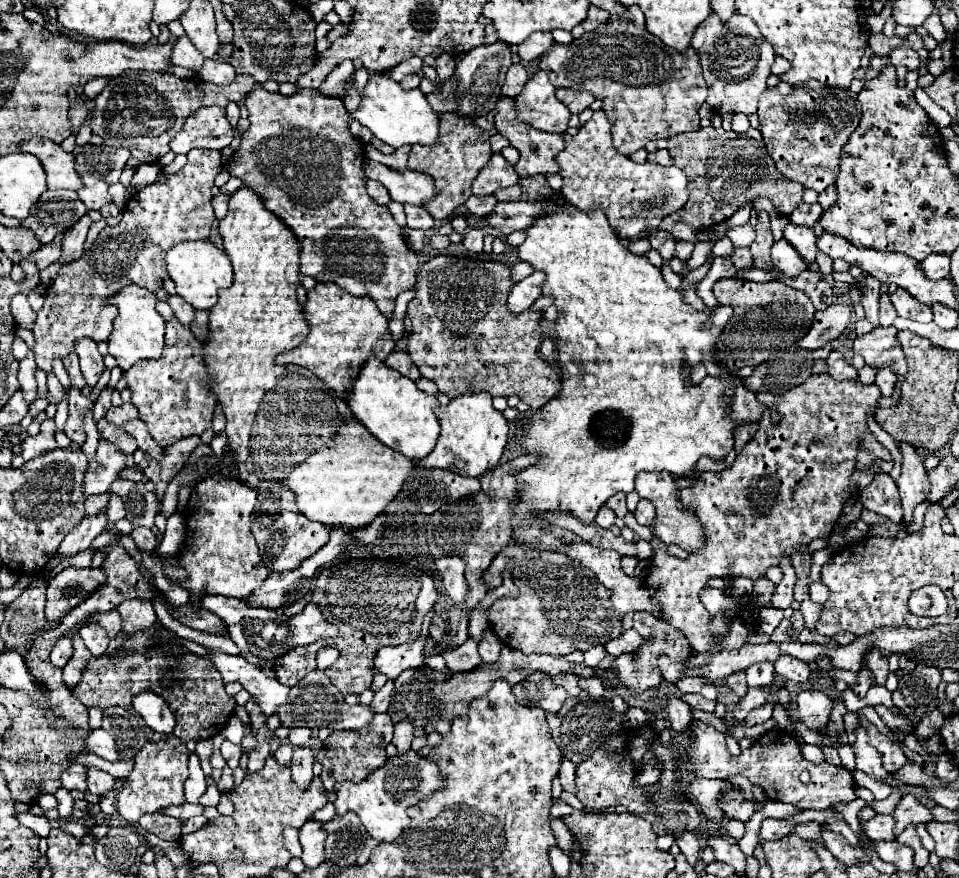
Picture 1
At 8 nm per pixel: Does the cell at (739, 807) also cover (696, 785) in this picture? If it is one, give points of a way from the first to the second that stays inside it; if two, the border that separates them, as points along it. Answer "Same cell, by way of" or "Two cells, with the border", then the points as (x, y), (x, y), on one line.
Two cells, with the border (725, 819), (723, 811), (719, 809), (719, 797), (722, 796), (722, 792), (724, 792), (727, 787), (733, 789), (736, 788)

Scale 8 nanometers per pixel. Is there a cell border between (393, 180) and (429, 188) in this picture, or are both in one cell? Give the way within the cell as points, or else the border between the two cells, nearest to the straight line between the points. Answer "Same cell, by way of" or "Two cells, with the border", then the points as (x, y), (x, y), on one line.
Same cell, by way of (411, 182)

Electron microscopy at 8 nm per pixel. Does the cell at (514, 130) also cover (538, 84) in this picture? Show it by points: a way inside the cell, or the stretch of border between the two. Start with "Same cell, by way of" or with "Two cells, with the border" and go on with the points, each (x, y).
Two cells, with the border (515, 100), (516, 116), (518, 117), (518, 120), (531, 124), (536, 130), (546, 131), (547, 133), (562, 134)

